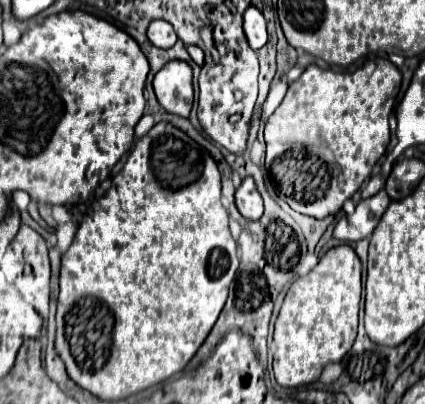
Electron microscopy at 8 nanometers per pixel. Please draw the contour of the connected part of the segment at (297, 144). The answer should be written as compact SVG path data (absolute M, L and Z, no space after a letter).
M362 58L344 68L306 68L302 76L290 82L282 104L266 120L266 168L274 180L276 194L296 212L312 218L338 214L342 204L370 176L374 164L390 144L388 118L400 90L400 70L386 58Z

